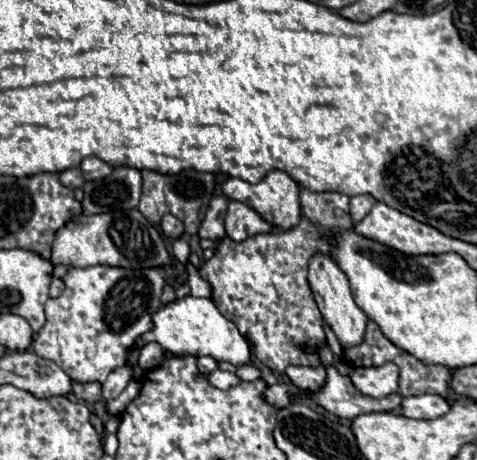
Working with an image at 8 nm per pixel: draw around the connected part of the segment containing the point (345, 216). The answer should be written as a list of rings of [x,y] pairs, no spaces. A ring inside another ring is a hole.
[[[301,190],[301,208],[303,214],[321,228],[349,230],[353,220],[349,214],[349,198],[339,192],[311,192]]]

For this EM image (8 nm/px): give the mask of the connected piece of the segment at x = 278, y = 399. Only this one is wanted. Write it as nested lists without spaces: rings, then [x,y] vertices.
[[[275,384],[275,386],[269,386],[267,388],[267,392],[265,392],[265,396],[267,396],[267,402],[269,404],[275,404],[277,408],[283,408],[283,406],[287,406],[289,402],[291,402],[291,394],[289,394],[289,390],[287,390],[287,386],[285,384]]]

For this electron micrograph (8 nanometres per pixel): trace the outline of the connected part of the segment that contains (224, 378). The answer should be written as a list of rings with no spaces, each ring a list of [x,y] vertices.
[[[213,370],[209,374],[209,382],[215,386],[215,388],[221,388],[221,390],[227,390],[231,386],[235,386],[239,382],[239,378],[231,372],[221,372],[221,370]]]

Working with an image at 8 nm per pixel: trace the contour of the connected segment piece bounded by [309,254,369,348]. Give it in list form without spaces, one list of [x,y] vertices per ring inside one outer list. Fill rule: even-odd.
[[[317,254],[311,264],[309,264],[309,284],[315,294],[315,300],[319,304],[319,310],[323,314],[325,324],[335,332],[337,340],[341,342],[343,348],[353,348],[359,346],[365,338],[365,328],[367,328],[367,316],[365,312],[353,302],[351,288],[347,276],[341,272],[341,268],[325,254]]]

